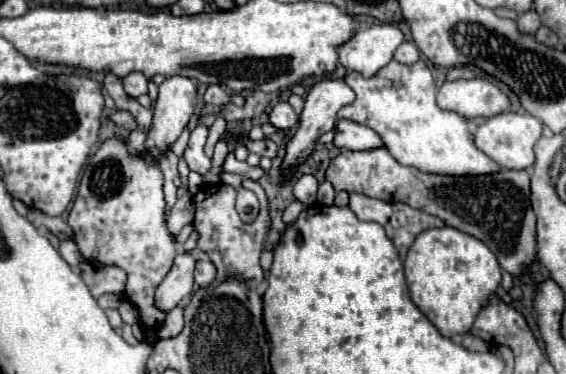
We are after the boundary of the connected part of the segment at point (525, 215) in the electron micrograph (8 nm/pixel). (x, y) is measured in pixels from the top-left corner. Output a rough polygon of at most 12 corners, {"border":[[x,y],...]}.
{"border":[[385,147],[341,151],[335,191],[405,203],[481,239],[535,259],[527,171],[421,173]]}

